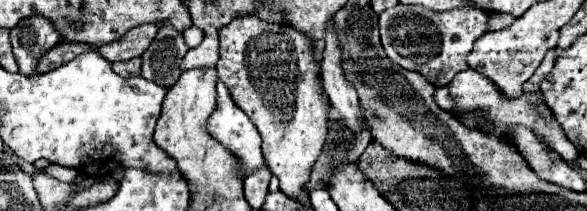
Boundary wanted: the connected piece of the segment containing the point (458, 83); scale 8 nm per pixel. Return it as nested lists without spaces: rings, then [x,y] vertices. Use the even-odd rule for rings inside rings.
[[[550,50],[548,56],[544,56],[540,68],[538,68],[538,70],[532,74],[532,78],[522,86],[522,96],[518,96],[518,98],[508,98],[508,96],[504,96],[504,94],[498,90],[498,86],[496,86],[490,78],[486,78],[484,74],[480,74],[480,72],[474,72],[474,70],[458,72],[458,74],[454,76],[454,80],[448,84],[448,92],[450,92],[450,98],[452,98],[452,102],[454,102],[454,114],[456,114],[456,116],[468,116],[468,112],[470,112],[470,114],[480,112],[480,122],[478,122],[480,128],[476,128],[476,130],[480,130],[480,132],[486,134],[486,136],[494,136],[494,138],[512,142],[512,136],[514,136],[514,130],[516,130],[516,128],[524,126],[524,128],[528,128],[528,130],[534,130],[534,126],[536,126],[538,120],[544,120],[544,122],[552,120],[552,110],[548,108],[548,104],[546,104],[546,102],[544,102],[544,104],[542,104],[542,102],[532,104],[530,96],[532,96],[534,92],[536,92],[536,94],[540,92],[540,82],[542,82],[542,80],[550,74],[550,70],[554,68],[554,60],[556,60],[556,56],[554,56],[554,52]]]

